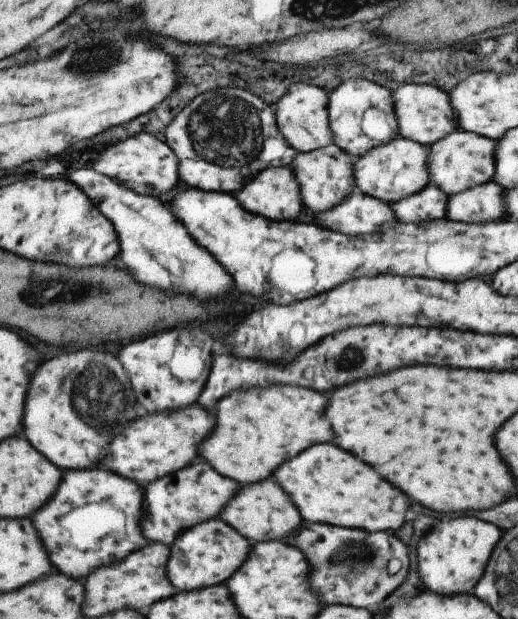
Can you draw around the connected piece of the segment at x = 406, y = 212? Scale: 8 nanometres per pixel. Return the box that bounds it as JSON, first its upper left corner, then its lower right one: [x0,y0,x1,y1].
[392,184,448,224]

